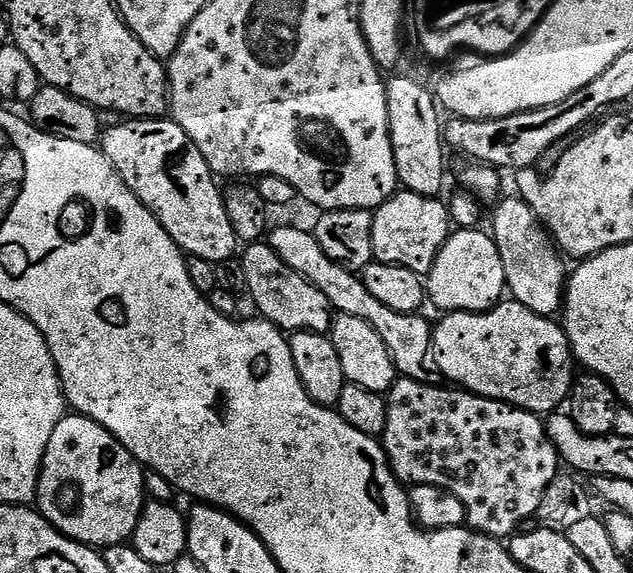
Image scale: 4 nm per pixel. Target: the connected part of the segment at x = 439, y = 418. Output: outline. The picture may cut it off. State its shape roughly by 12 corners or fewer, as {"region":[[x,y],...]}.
{"region":[[400,376],[381,448],[496,539],[560,455],[540,414]]}

